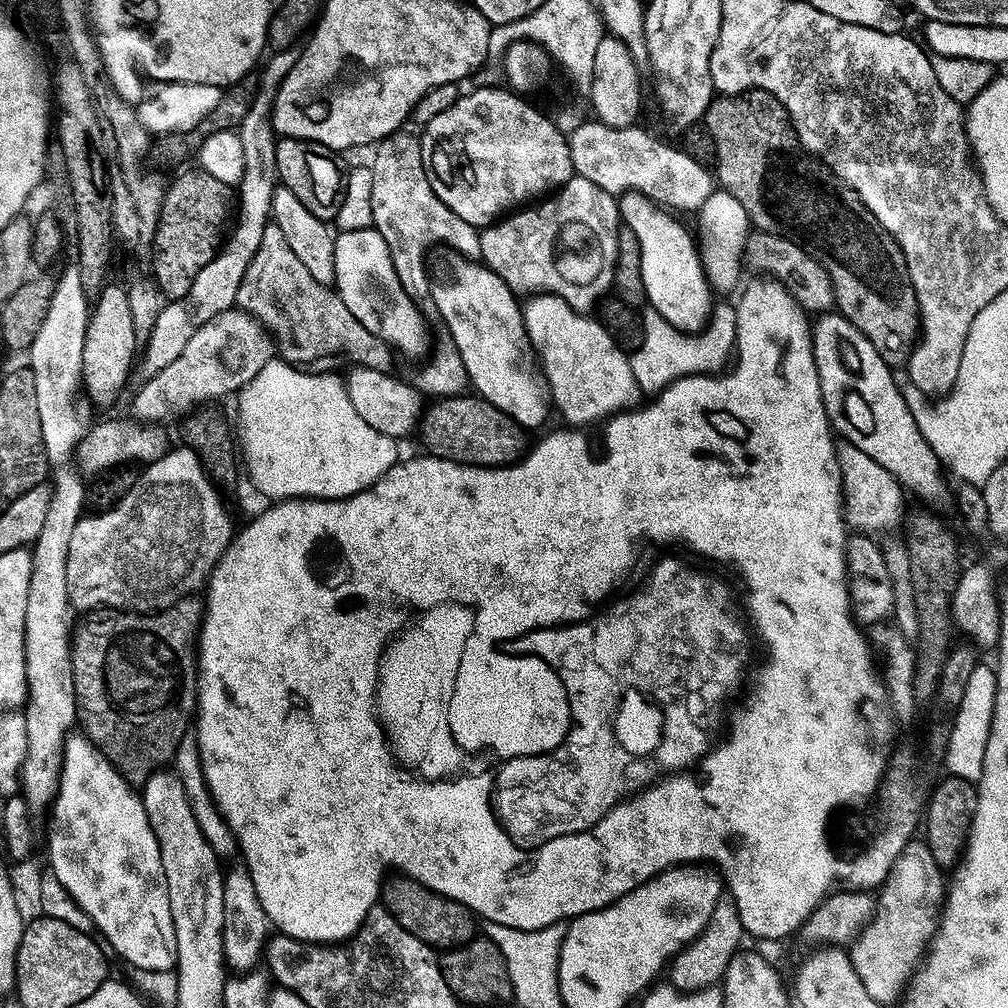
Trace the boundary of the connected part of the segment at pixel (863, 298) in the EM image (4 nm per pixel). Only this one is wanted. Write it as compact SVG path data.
M751 88L749 92L739 92L736 96L717 95L704 112L702 123L704 127L710 130L710 134L716 143L715 179L723 191L728 192L734 198L738 198L739 202L742 202L742 207L746 210L751 227L762 232L769 232L775 236L785 236L787 240L793 240L798 246L802 246L804 252L809 252L824 267L830 278L832 299L839 315L845 316L868 339L870 346L874 346L874 350L878 350L878 354L889 366L903 365L907 361L908 355L912 353L912 347L916 344L920 334L920 307L918 306L918 298L914 294L914 286L908 277L908 267L904 261L904 255L896 239L881 226L874 218L874 214L870 214L870 210L860 201L858 194L849 184L845 184L843 180L837 178L828 165L820 163L815 156L805 152L799 138L796 136L796 131L792 129L792 120L788 116L788 111L784 109L778 98L774 98L774 94L770 94L761 88Z

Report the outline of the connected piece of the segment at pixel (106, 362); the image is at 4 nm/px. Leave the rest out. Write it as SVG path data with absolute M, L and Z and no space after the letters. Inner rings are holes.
M113 282L105 283L104 288L94 300L94 307L91 309L88 317L88 329L85 334L85 346L82 349L82 368L83 391L88 391L88 396L96 404L112 404L120 396L120 391L124 388L124 383L128 380L132 368L134 372L134 361L138 356L138 341L136 331L134 330L134 318L130 315L130 302L128 301L127 291L123 287L120 288Z

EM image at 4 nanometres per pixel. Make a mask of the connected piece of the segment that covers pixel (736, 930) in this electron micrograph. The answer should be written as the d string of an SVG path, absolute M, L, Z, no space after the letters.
M720 899L718 906L714 906L714 914L710 914L710 922L706 922L702 934L689 942L671 961L666 972L671 987L687 994L719 985L724 979L724 971L728 969L736 953L741 951L740 939L745 939L745 936L744 917L736 909L736 905L731 899Z

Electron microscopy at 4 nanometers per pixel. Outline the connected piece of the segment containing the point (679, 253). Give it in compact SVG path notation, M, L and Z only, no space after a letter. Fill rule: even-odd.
M641 192L619 193L618 207L623 227L629 228L640 243L640 274L645 301L670 326L682 332L699 332L709 320L714 305L714 292L704 276L693 233L691 236L672 217L675 215Z

